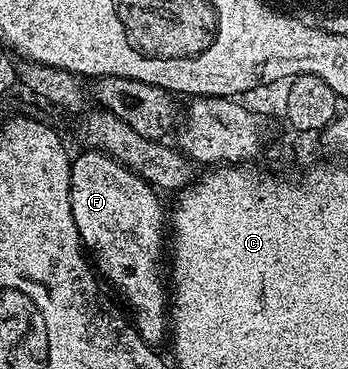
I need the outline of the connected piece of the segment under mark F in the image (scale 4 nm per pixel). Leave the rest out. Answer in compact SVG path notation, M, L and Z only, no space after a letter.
M91 150L81 151L80 157L72 160L72 169L70 170L70 210L74 214L74 226L78 226L78 234L80 242L90 253L91 259L94 261L95 267L98 269L99 275L105 281L109 280L122 295L128 299L128 304L132 307L131 315L134 317L134 323L138 334L150 345L160 346L165 343L166 337L170 332L170 288L166 283L166 264L160 259L166 256L166 204L160 201L161 193L152 185L147 184L141 176L134 174L125 164L118 163L113 156L108 156L105 152L93 152Z

